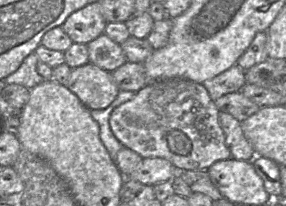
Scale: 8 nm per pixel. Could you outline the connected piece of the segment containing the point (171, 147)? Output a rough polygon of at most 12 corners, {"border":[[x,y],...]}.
{"border":[[150,81],[114,136],[178,171],[231,158],[202,83]]}

